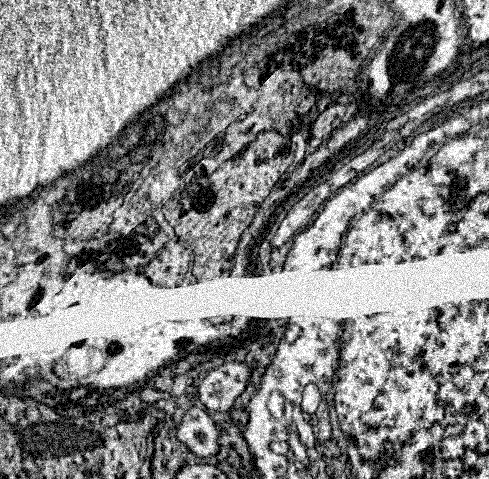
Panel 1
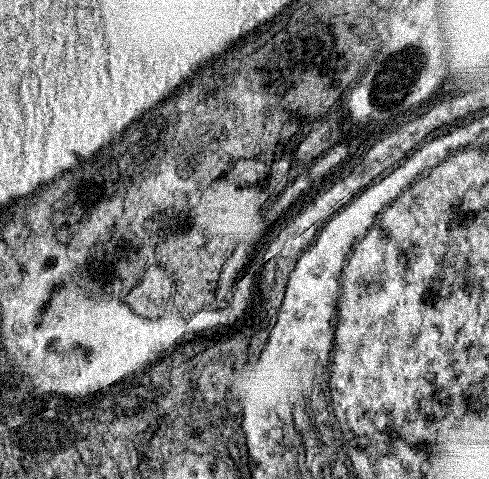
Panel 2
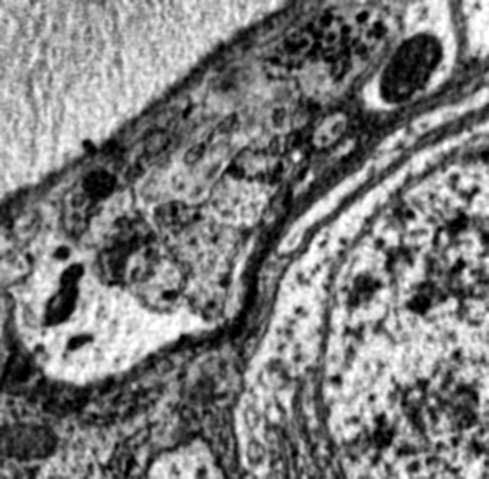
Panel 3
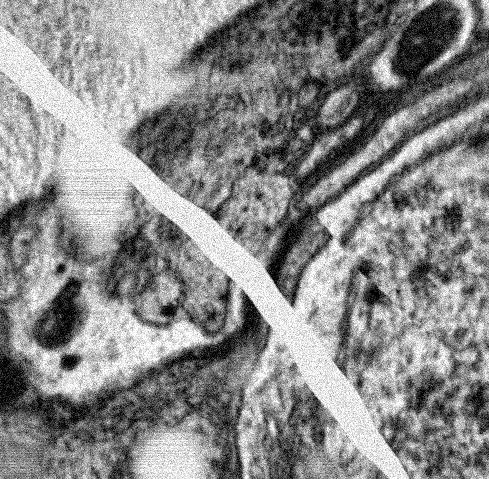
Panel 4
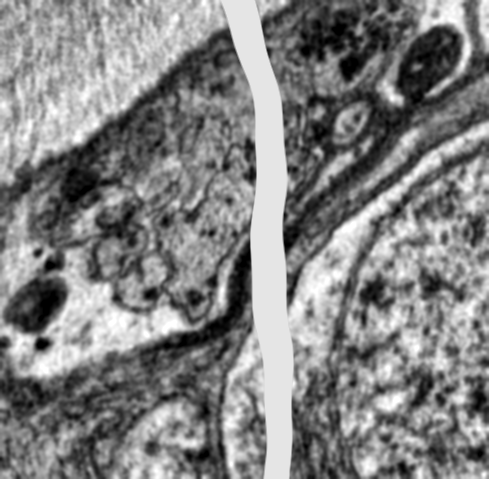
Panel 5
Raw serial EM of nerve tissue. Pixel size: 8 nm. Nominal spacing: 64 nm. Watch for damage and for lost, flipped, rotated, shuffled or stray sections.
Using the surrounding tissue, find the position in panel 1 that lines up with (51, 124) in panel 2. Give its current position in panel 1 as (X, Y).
(48, 121)

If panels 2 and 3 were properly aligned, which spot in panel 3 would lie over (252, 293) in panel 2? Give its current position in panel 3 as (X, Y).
(242, 300)

